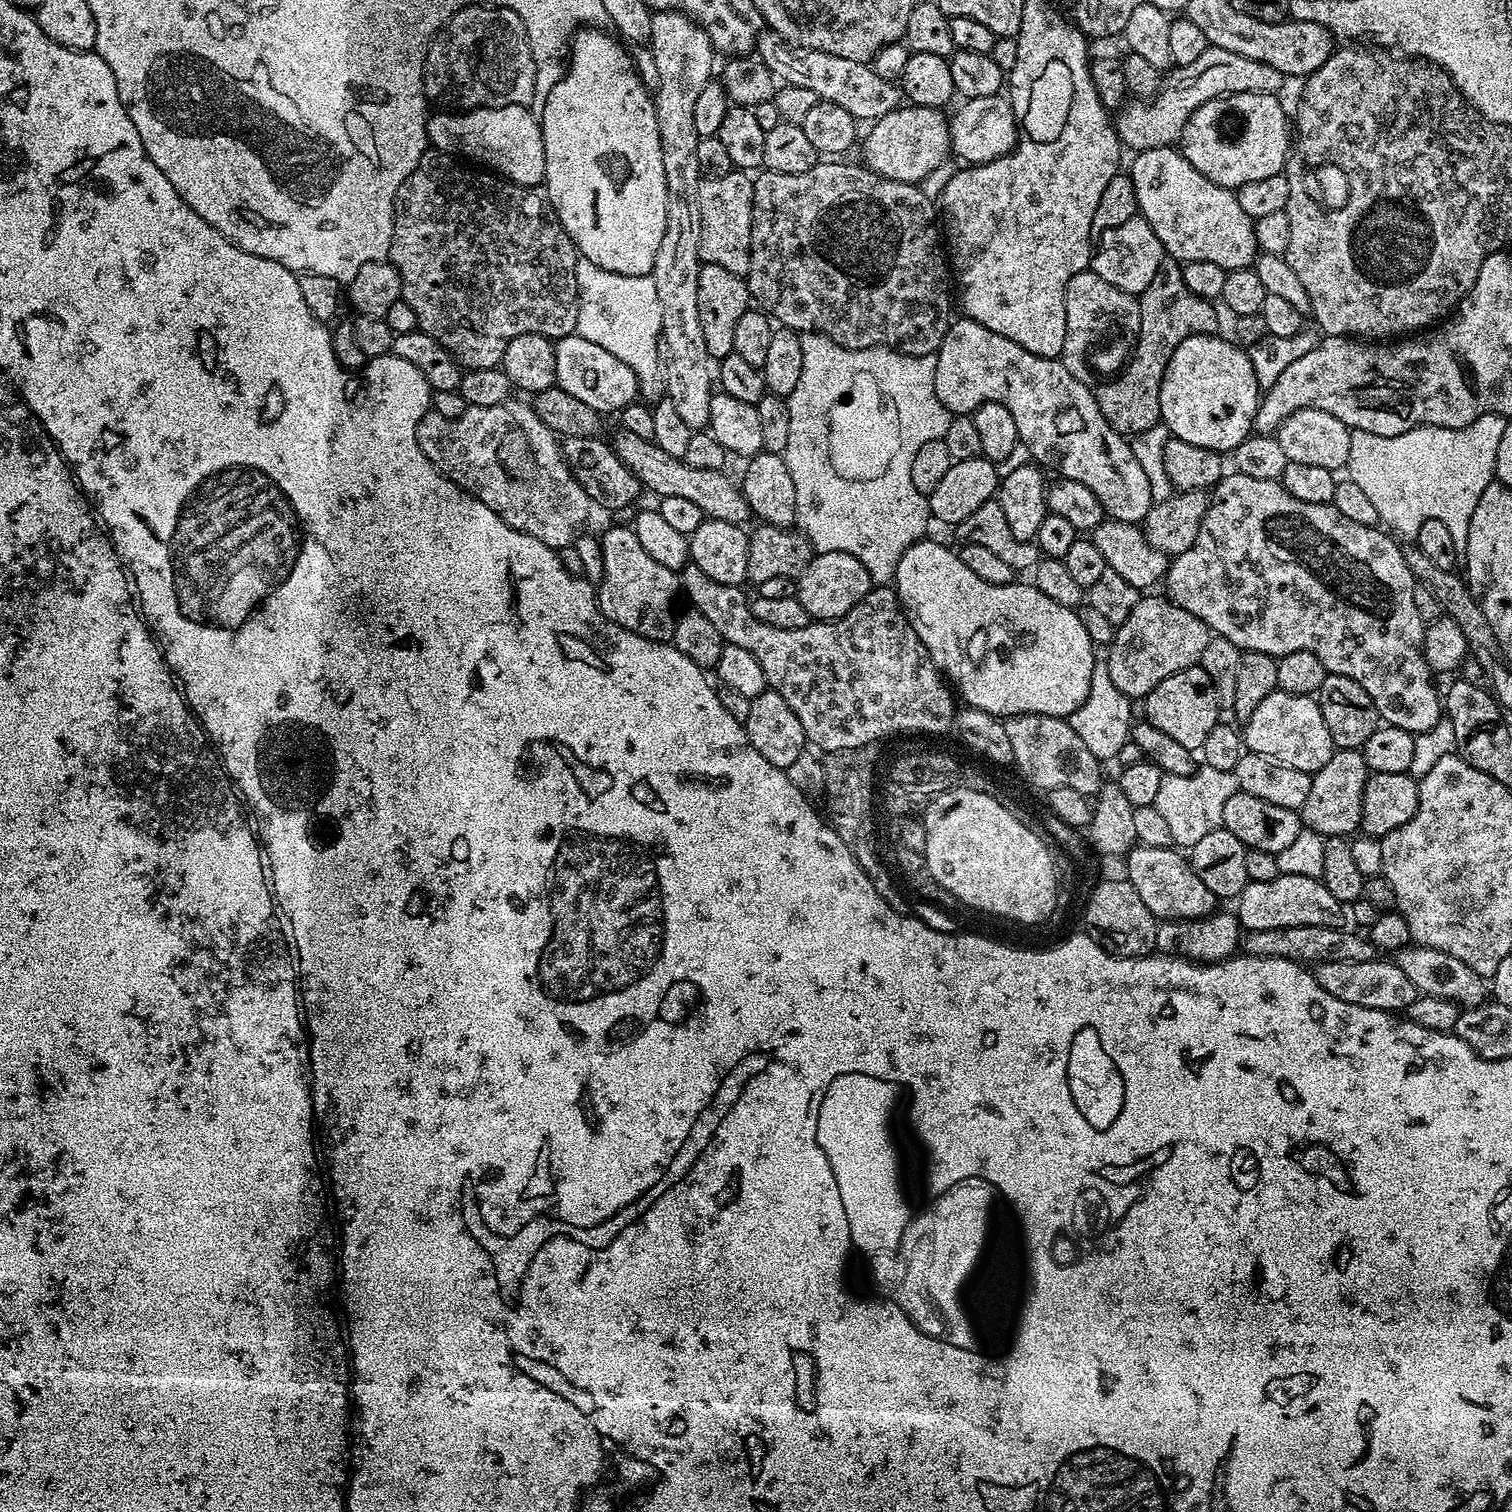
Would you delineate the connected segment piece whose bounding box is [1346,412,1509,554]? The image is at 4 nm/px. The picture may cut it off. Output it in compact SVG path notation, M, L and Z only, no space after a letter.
M1491 412L1465 428L1425 426L1397 436L1353 431L1347 479L1354 481L1366 498L1374 502L1380 524L1401 541L1411 541L1422 522L1437 520L1450 530L1457 553L1462 554L1466 550L1470 518L1474 518L1474 510L1486 486L1490 486L1496 475L1498 442L1502 442L1508 423L1505 417Z

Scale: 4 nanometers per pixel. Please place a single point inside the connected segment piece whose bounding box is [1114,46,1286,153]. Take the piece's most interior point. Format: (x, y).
(1143, 126)

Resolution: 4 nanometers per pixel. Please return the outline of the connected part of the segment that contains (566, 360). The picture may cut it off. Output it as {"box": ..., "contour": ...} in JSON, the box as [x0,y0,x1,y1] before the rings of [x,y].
{"box":[555,334,642,414],"contour":[[[575,334],[564,336],[561,340],[555,341],[555,345],[556,384],[566,393],[572,394],[581,402],[586,402],[601,414],[619,413],[620,409],[637,399],[642,388],[640,379],[634,374],[634,370],[630,370],[630,366],[626,366],[626,362],[614,358],[610,350],[602,350],[602,346],[586,342],[586,338]]]}

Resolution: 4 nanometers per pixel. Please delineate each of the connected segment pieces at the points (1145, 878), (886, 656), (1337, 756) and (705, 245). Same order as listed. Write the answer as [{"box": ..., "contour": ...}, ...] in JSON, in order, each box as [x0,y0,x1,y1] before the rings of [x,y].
[{"box":[1126,843,1218,921],"contour":[[[1137,843],[1127,854],[1126,878],[1138,890],[1138,898],[1146,902],[1146,910],[1156,916],[1157,921],[1197,920],[1217,911],[1218,897],[1198,878],[1192,869],[1189,857],[1175,847],[1159,848]]]},{"box":[682,562,953,748],"contour":[[[691,562],[682,570],[682,592],[692,603],[689,605],[714,625],[725,644],[742,646],[742,650],[758,658],[758,666],[762,666],[762,674],[766,674],[769,689],[786,698],[786,706],[798,714],[798,720],[803,720],[808,735],[817,744],[826,748],[852,747],[900,728],[936,731],[949,725],[952,713],[949,699],[953,689],[930,658],[926,646],[922,646],[922,638],[914,634],[914,626],[910,626],[904,617],[895,587],[873,587],[866,598],[862,598],[862,602],[842,618],[813,622],[802,626],[802,630],[774,630],[774,626],[758,622],[758,618],[754,618],[749,593],[744,593],[744,590],[738,584],[714,582],[714,578]]]},{"box":[1299,748,1370,838],"contour":[[[1336,748],[1330,762],[1326,762],[1322,770],[1312,773],[1310,794],[1299,811],[1303,827],[1313,828],[1320,838],[1351,837],[1360,826],[1362,790],[1366,790],[1369,775],[1370,769],[1367,762],[1364,761],[1363,751],[1355,748]]]},{"box":[696,170,752,277],"contour":[[[744,170],[701,179],[696,201],[700,207],[700,258],[705,264],[722,266],[747,277],[752,249],[752,181]]]}]

